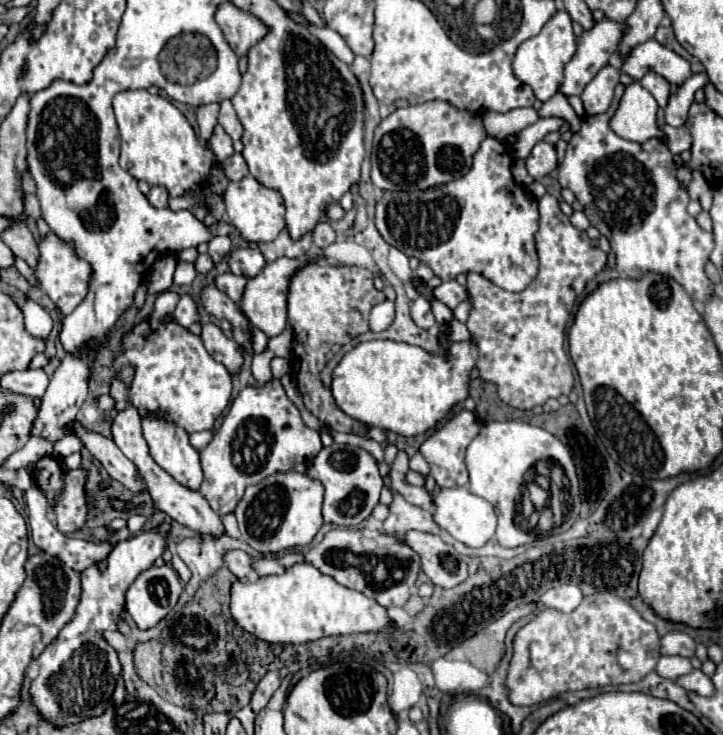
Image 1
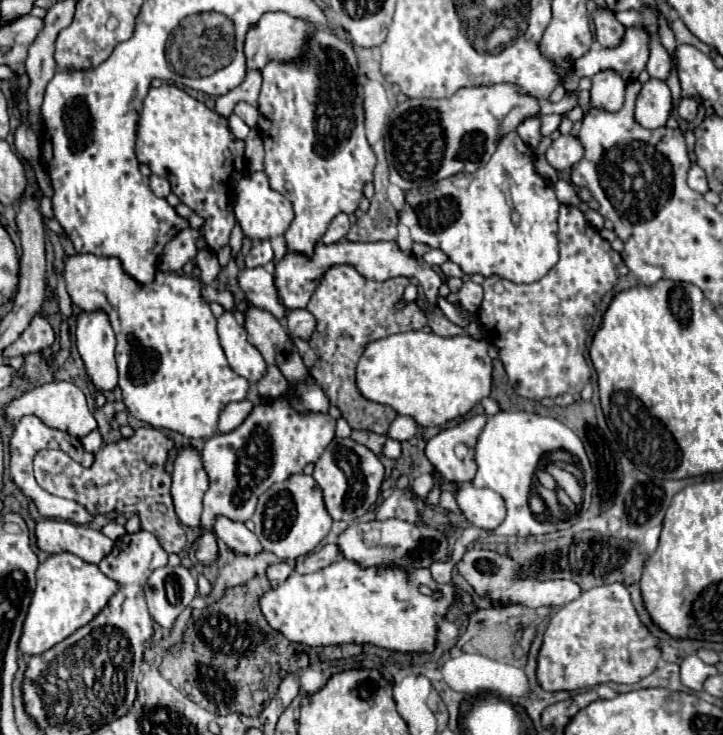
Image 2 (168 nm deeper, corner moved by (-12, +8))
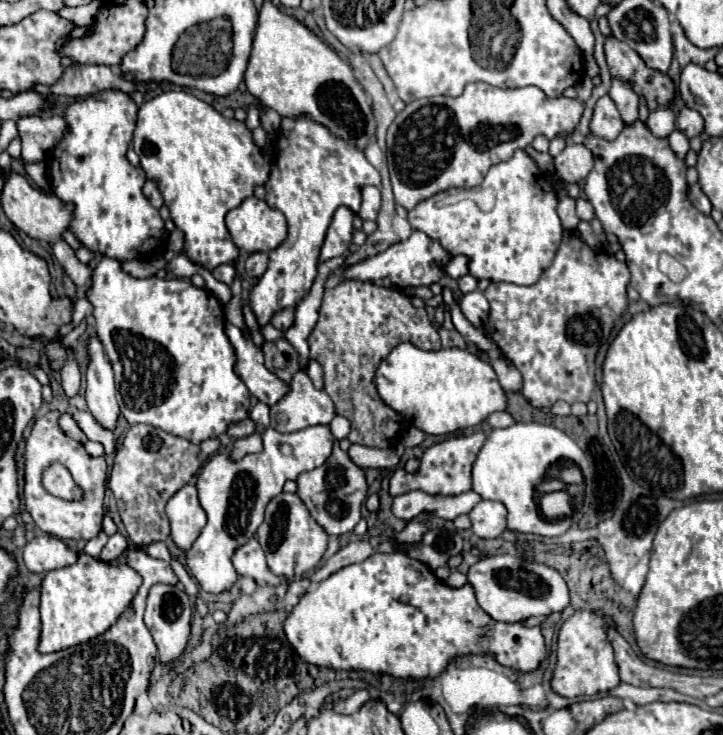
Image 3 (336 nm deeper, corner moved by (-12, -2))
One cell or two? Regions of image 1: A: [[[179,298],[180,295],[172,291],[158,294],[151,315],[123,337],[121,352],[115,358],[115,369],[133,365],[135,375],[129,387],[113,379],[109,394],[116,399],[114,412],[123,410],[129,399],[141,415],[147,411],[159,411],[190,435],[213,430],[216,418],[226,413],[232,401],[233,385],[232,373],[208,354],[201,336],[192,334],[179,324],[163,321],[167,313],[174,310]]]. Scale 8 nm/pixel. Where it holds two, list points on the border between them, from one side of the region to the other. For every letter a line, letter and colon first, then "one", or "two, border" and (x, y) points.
A: one

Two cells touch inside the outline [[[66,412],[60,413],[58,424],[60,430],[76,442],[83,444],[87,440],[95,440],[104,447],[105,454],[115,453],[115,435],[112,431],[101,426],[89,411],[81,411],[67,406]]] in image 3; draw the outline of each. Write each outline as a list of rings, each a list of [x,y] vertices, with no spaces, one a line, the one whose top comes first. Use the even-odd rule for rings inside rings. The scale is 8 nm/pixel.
[[[70,405],[67,406],[65,411],[75,417],[76,422],[78,422],[80,428],[82,428],[82,431],[84,431],[84,434],[86,434],[89,441],[95,440],[95,442],[102,444],[105,454],[111,455],[115,453],[117,446],[115,444],[115,435],[112,431],[101,426],[93,414],[89,411],[81,411],[77,408],[70,407]]]
[[[64,412],[62,414],[60,413],[58,424],[60,430],[62,430],[64,434],[67,434],[73,440],[76,440],[76,442],[80,442],[80,444],[83,445],[87,442],[88,437],[86,437],[84,431],[82,431],[82,428],[80,428],[78,422],[76,422],[75,417],[71,416],[68,412]]]

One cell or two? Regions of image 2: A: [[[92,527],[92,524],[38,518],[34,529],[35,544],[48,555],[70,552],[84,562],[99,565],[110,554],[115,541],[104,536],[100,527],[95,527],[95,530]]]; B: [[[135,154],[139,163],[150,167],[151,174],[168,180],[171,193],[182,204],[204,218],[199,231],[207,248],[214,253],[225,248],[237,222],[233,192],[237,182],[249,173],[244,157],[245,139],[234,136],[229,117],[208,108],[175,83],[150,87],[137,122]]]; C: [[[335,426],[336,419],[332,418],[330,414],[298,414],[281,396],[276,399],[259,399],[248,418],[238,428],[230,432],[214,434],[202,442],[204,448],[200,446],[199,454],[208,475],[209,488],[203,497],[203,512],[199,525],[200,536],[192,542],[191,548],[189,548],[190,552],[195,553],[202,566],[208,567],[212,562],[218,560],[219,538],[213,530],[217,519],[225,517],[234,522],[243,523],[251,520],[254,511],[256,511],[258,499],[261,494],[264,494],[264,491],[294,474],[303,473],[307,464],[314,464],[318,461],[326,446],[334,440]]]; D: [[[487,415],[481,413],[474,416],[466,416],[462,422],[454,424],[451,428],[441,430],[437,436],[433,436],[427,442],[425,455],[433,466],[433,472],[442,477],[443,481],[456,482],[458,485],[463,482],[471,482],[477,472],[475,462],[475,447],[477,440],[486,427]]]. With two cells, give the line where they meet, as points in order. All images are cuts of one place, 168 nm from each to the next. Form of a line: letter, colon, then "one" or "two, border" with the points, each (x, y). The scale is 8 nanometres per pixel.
A: one
B: one
C: one
D: one

